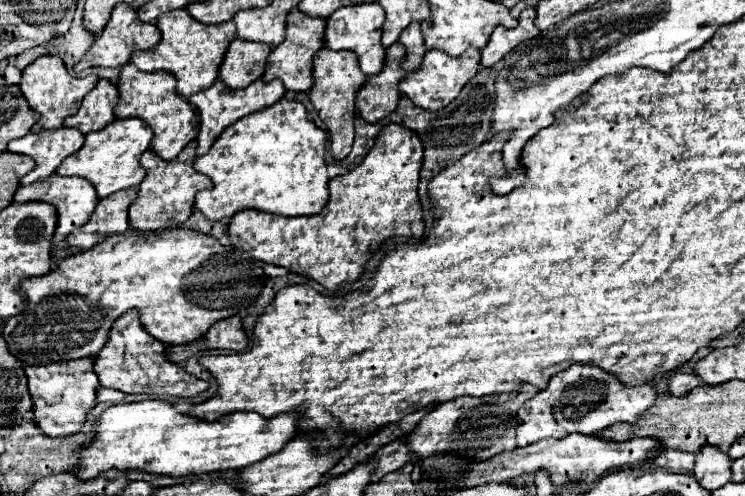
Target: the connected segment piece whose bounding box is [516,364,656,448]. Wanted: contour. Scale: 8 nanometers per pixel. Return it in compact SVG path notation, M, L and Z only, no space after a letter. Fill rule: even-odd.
M574 364L566 372L560 372L550 380L546 392L538 392L532 400L524 402L516 412L516 444L518 448L530 446L542 438L564 438L566 434L596 434L616 422L636 420L650 404L654 404L656 392L652 384L638 388L622 388L622 382L614 380L608 372L590 364Z

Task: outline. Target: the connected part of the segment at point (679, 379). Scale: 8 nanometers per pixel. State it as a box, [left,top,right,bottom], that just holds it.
[668,372,702,396]

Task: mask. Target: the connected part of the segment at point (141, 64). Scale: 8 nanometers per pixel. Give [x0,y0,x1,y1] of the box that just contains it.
[132,10,236,98]

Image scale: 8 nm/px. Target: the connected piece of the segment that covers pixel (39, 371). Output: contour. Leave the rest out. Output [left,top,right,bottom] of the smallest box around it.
[26,358,98,438]

